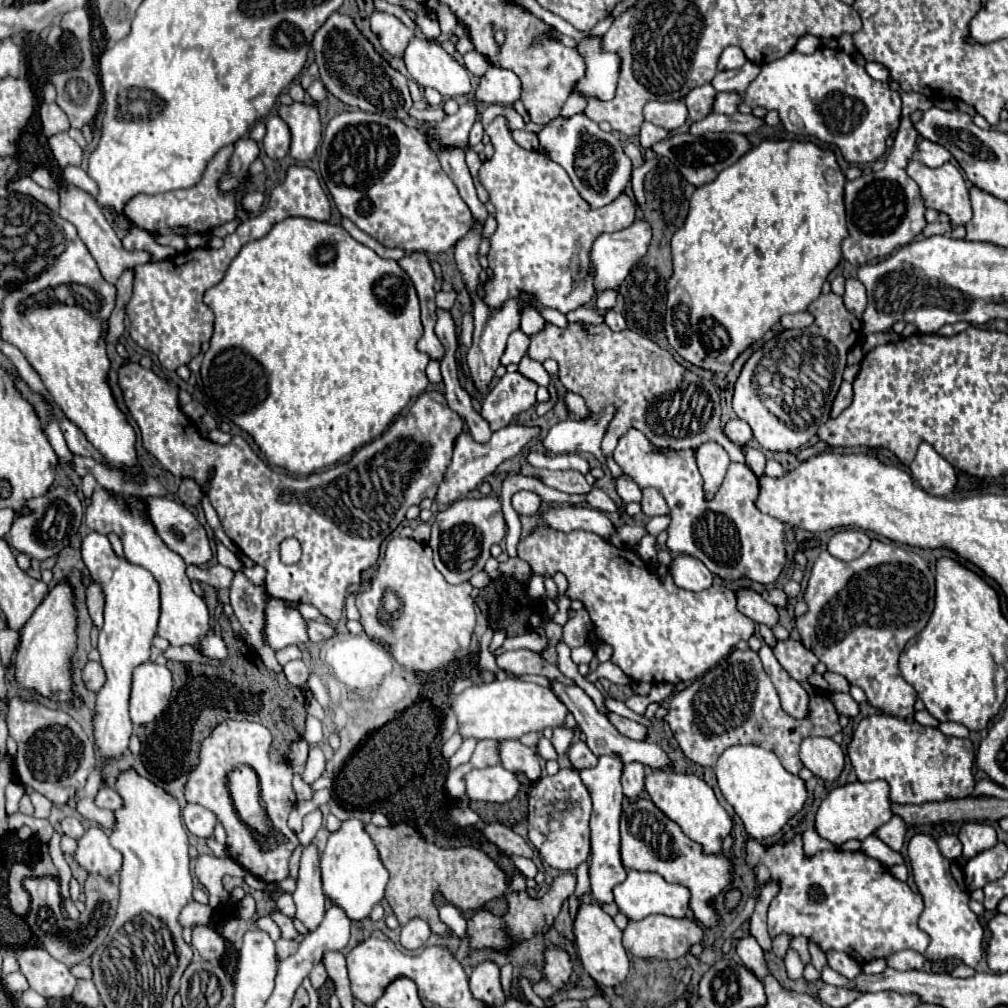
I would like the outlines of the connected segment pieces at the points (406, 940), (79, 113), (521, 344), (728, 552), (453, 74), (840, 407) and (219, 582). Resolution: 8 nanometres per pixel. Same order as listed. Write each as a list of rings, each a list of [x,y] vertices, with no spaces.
[[[412,919],[410,923],[406,923],[406,925],[402,927],[400,943],[402,943],[402,947],[416,951],[416,949],[420,949],[420,947],[426,943],[428,937],[430,937],[430,927],[428,927],[428,923],[422,921],[422,919]]]
[[[70,69],[50,79],[56,85],[56,103],[68,115],[70,127],[84,129],[94,123],[102,101],[98,75],[90,69]]]
[[[520,329],[514,331],[514,333],[508,337],[508,345],[506,345],[506,351],[504,351],[500,363],[502,363],[504,367],[508,367],[510,363],[516,363],[516,365],[518,365],[518,363],[522,361],[522,357],[526,355],[528,345],[530,345],[528,335],[524,335]]]
[[[632,429],[620,437],[614,459],[622,471],[640,485],[640,489],[656,487],[664,495],[672,515],[666,541],[668,549],[700,559],[722,579],[748,577],[770,585],[782,573],[786,565],[784,525],[756,509],[758,477],[744,463],[730,463],[724,483],[712,499],[706,499],[704,481],[696,467],[696,459],[692,459],[692,451],[656,449],[644,435],[640,435],[640,431]]]
[[[414,37],[406,45],[404,63],[410,77],[420,87],[438,89],[444,97],[466,95],[470,91],[470,73],[466,67],[434,41]]]
[[[842,381],[840,389],[838,389],[838,395],[832,403],[832,409],[830,409],[830,417],[838,417],[848,405],[852,403],[852,383],[848,381]]]
[[[188,565],[186,574],[190,580],[198,581],[199,583],[208,583],[208,585],[212,585],[214,589],[230,587],[232,577],[234,577],[234,571],[228,569],[228,567],[224,567],[224,565],[212,565],[212,567],[208,567],[208,569]]]

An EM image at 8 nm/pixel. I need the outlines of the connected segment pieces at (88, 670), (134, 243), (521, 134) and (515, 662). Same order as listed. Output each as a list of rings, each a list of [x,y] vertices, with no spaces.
[[[88,661],[88,665],[82,671],[82,679],[90,691],[100,691],[106,683],[106,673],[98,661]]]
[[[138,227],[130,229],[130,233],[122,239],[122,245],[128,251],[146,251],[150,255],[158,255],[158,261],[166,261],[166,259],[170,259],[170,257],[176,255],[176,251],[172,247],[158,245],[148,231],[138,229]]]
[[[513,131],[513,139],[516,139],[516,143],[526,150],[536,151],[539,147],[539,140],[536,133],[528,131]]]
[[[506,651],[502,655],[496,657],[496,665],[500,671],[510,671],[514,675],[548,675],[552,679],[558,679],[562,683],[572,683],[570,679],[562,677],[562,673],[558,671],[558,667],[546,663],[540,655],[530,653],[530,651]]]

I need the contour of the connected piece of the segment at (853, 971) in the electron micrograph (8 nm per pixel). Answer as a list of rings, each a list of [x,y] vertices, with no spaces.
[[[828,951],[826,957],[828,957],[828,965],[830,965],[834,971],[838,971],[840,975],[844,975],[846,979],[854,981],[854,979],[858,977],[860,967],[858,967],[858,963],[856,963],[852,957],[848,957],[848,955],[840,953],[840,951]]]

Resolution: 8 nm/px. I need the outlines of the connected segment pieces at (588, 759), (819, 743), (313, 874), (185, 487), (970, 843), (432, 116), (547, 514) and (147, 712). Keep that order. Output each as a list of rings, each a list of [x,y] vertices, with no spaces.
[[[574,741],[572,747],[568,749],[568,755],[570,755],[570,761],[572,761],[572,767],[576,769],[588,769],[588,767],[596,767],[596,757],[594,753],[588,749],[588,745],[584,741]]]
[[[808,737],[800,747],[800,759],[816,777],[834,781],[844,769],[844,753],[828,737]]]
[[[308,845],[302,851],[294,903],[296,903],[296,917],[306,925],[308,931],[316,931],[316,927],[324,919],[326,897],[322,891],[320,859],[314,845]]]
[[[184,479],[184,481],[180,483],[180,489],[178,489],[176,497],[178,497],[184,505],[188,505],[188,507],[196,507],[196,505],[200,505],[200,501],[202,501],[202,491],[200,491],[200,487],[198,487],[192,479]]]
[[[964,823],[958,833],[962,845],[964,845],[964,857],[970,859],[978,855],[980,851],[986,851],[996,845],[996,831],[988,823]]]
[[[443,102],[435,108],[429,108],[426,110],[420,110],[418,111],[416,108],[411,108],[409,111],[409,115],[412,118],[418,119],[418,120],[427,120],[427,121],[441,121],[445,118],[446,113],[443,109]]]
[[[566,505],[566,507],[550,507],[542,515],[544,523],[558,529],[558,531],[590,531],[600,537],[612,537],[616,533],[616,527],[606,517],[606,513],[588,507],[588,505]]]
[[[142,663],[132,675],[130,719],[134,725],[144,725],[156,719],[168,705],[172,693],[172,675],[156,663]]]

